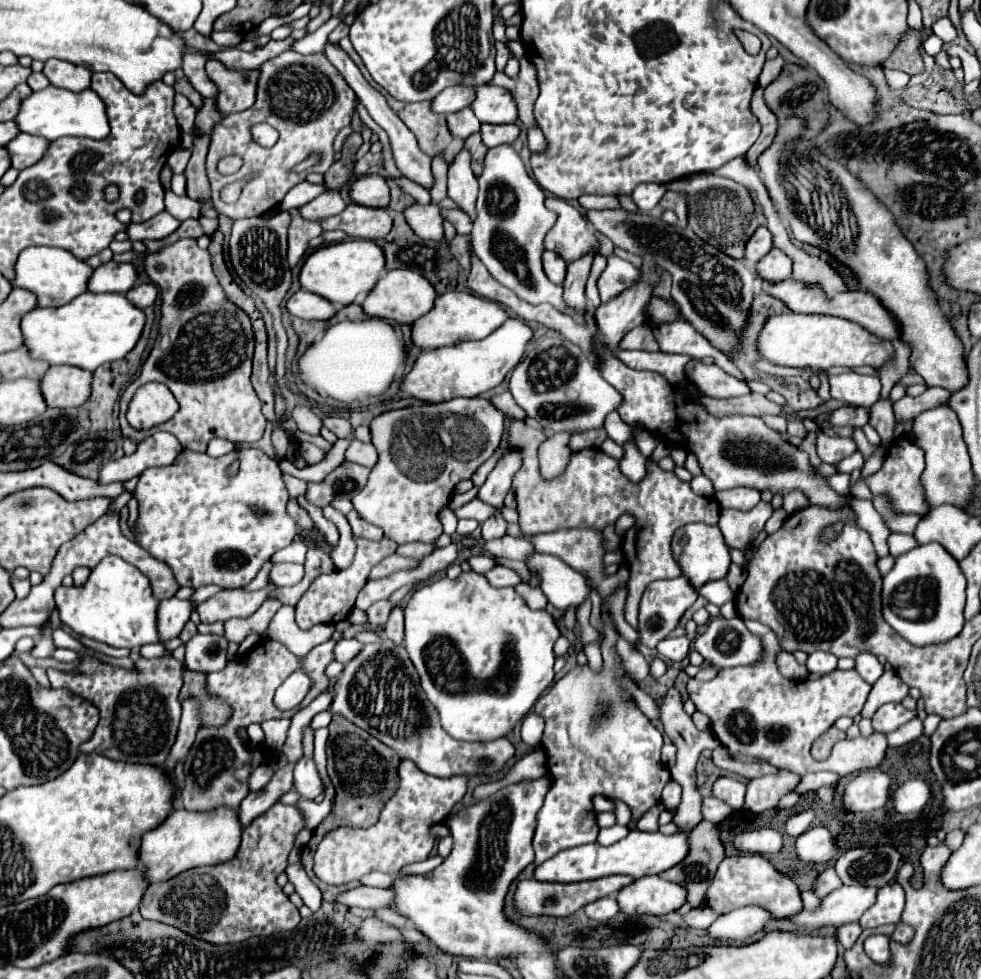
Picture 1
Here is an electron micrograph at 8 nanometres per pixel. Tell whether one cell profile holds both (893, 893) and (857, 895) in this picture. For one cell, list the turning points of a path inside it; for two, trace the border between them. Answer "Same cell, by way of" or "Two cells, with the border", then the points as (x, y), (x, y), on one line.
Two cells, with the border (859, 921), (860, 918), (866, 913), (866, 910), (869, 910), (876, 903), (879, 887)

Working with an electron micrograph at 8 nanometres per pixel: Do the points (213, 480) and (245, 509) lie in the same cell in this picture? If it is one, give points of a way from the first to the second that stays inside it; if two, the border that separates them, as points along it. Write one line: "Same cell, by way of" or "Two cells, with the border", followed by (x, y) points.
Same cell, by way of (211, 482), (229, 501)

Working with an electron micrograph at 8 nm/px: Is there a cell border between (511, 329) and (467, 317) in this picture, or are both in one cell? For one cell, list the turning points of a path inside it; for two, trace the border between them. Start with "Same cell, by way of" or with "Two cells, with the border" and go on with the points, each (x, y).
Two cells, with the border (422, 351), (455, 346), (465, 341), (482, 341), (484, 338), (489, 337), (490, 334), (498, 331), (500, 326), (506, 320), (509, 320), (512, 315)

